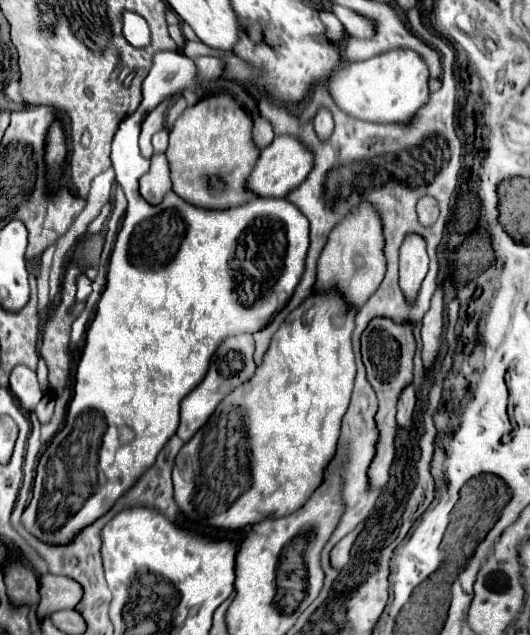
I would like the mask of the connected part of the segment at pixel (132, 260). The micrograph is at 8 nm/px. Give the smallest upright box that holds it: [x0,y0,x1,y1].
[21,51,309,543]

